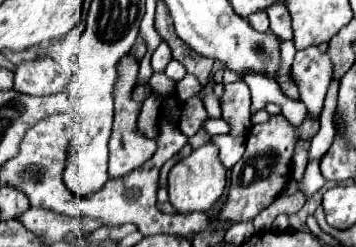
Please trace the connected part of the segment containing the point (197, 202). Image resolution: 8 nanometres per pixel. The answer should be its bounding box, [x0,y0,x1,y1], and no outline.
[169,142,227,212]

